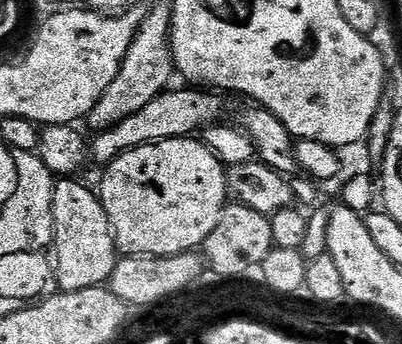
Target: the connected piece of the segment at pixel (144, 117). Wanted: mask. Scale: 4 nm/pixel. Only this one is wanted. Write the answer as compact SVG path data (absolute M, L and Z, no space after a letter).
M168 89L163 94L153 97L145 109L137 109L133 117L125 117L117 125L107 131L98 132L89 143L89 155L100 165L112 163L122 151L131 151L146 143L159 143L163 139L181 139L191 137L200 129L220 122L219 114L222 113L220 101L207 89L187 89L191 91L175 91Z

